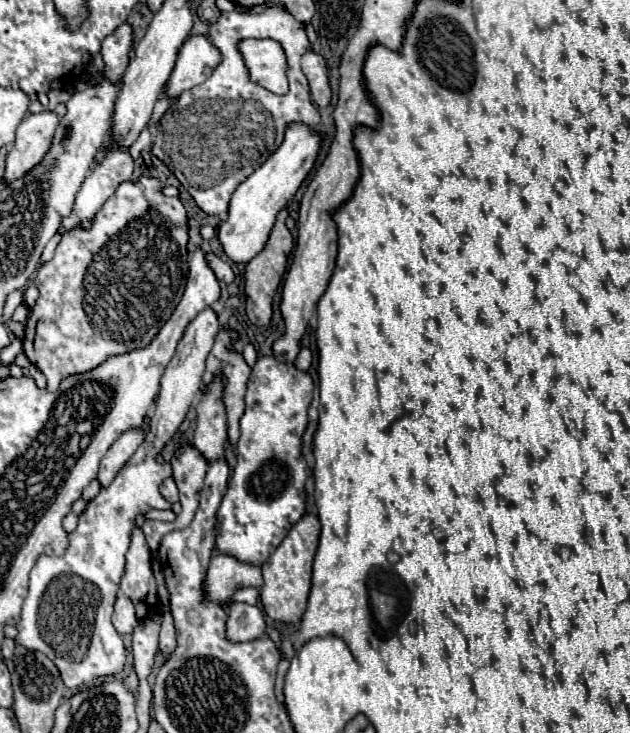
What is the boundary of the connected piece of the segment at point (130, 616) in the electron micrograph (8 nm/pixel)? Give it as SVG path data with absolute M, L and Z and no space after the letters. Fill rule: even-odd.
M119 595L115 601L115 613L113 613L113 625L115 625L117 633L119 635L133 633L137 623L139 623L139 619L135 615L135 607L133 607L131 599L125 595Z

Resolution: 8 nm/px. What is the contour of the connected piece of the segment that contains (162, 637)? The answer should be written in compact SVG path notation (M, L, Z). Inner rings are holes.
M171 613L163 615L163 625L161 625L161 633L159 633L159 651L163 655L163 659L167 661L169 655L175 651L177 647L177 637L175 637L175 625L173 625L173 617Z

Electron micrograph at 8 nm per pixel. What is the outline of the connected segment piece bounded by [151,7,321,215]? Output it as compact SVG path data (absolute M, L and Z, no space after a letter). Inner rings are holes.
M271 7L263 15L221 13L217 23L211 25L209 39L213 39L213 45L217 49L221 49L221 53L223 53L221 63L217 65L217 69L213 71L213 75L205 83L185 91L179 97L179 101L165 111L165 115L159 121L157 139L155 139L151 151L155 157L159 157L175 173L175 177L181 181L181 185L191 193L195 203L207 215L219 215L219 213L227 213L229 199L235 193L237 185L241 181L245 181L257 167L261 167L267 161L267 157L281 145L285 127L289 123L301 121L301 123L309 123L311 127L315 127L315 125L319 125L321 117L319 117L317 105L311 101L309 83L301 71L301 55L311 45L307 41L305 27L299 21L295 21L295 17L287 9ZM243 39L273 39L283 47L285 57L287 57L289 93L275 95L271 91L265 91L261 85L257 85L249 79L249 71L247 71L245 61L239 53L239 41L243 41Z

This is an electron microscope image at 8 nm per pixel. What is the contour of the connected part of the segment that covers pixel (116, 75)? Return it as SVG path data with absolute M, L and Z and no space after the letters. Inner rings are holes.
M121 23L111 35L103 39L101 55L105 61L105 69L101 75L109 75L109 79L121 79L127 63L129 63L129 51L135 45L133 27L129 23Z

